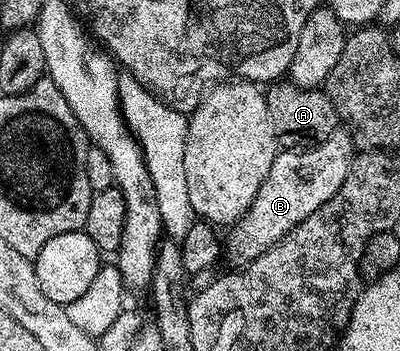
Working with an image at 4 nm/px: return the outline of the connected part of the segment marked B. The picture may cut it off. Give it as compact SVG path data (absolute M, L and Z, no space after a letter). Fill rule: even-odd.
M337 127L319 145L277 152L270 167L270 175L266 175L262 187L258 187L258 195L254 195L254 203L250 203L240 220L231 226L229 233L232 234L228 241L226 237L226 261L228 257L232 264L229 266L249 265L254 259L258 259L258 255L262 255L290 231L294 231L294 227L298 227L302 219L314 215L314 211L318 211L322 203L334 199L338 187L342 187L350 171L353 156L352 137L343 127Z

